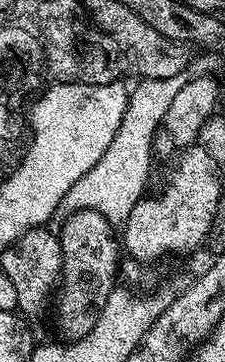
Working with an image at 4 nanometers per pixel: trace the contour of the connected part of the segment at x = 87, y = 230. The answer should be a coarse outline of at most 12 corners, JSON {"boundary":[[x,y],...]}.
{"boundary":[[69,213],[52,298],[63,339],[86,338],[120,278],[104,216]]}

